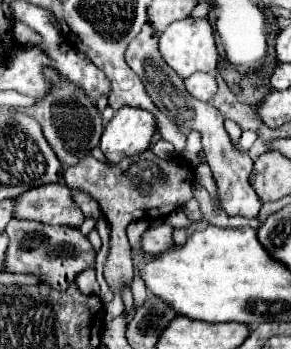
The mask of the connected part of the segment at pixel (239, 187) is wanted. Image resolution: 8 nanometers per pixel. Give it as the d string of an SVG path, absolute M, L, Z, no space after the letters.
M145 24L143 30L139 32L139 36L127 46L125 62L143 80L145 90L157 108L167 112L167 116L171 116L171 120L177 126L187 126L189 130L197 130L201 134L203 154L207 158L209 168L213 170L213 178L217 184L217 196L219 196L223 210L227 214L243 214L247 218L257 218L261 204L259 204L259 198L255 196L255 190L247 182L253 160L249 158L247 152L239 152L233 148L233 144L223 128L223 116L217 108L213 108L207 102L193 100L193 96L187 96L187 90L183 88L183 80L179 80L179 76L175 76L175 72L171 72L171 68L167 68L167 64L163 64L163 60L159 60L157 40L159 38L155 36L155 32L151 32L149 24Z

